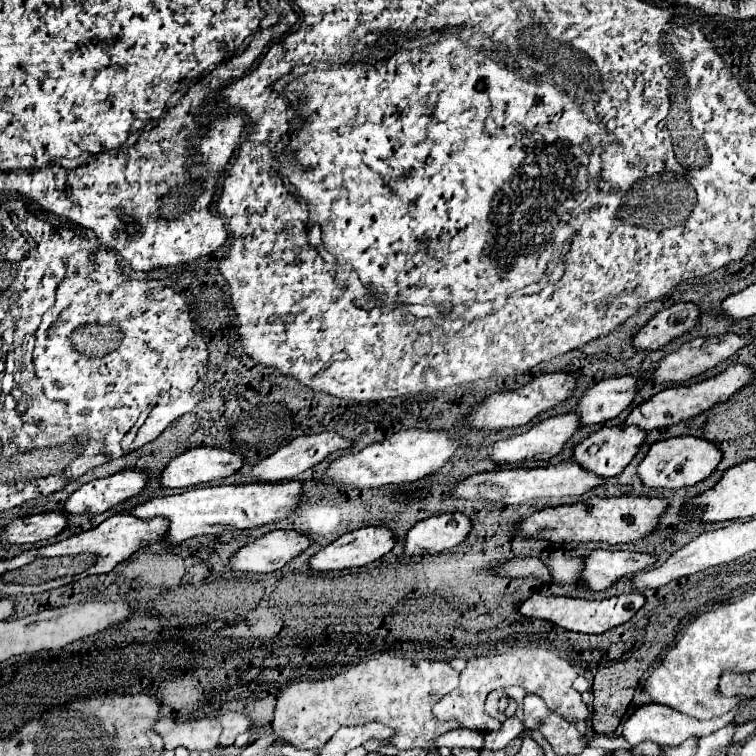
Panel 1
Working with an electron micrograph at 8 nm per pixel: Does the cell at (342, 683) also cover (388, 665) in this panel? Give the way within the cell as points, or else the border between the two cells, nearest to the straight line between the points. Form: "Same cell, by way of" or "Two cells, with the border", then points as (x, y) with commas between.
Same cell, by way of (375, 682), (385, 665)

